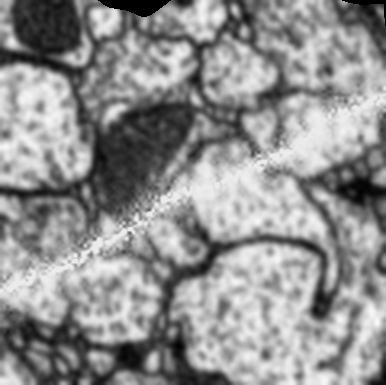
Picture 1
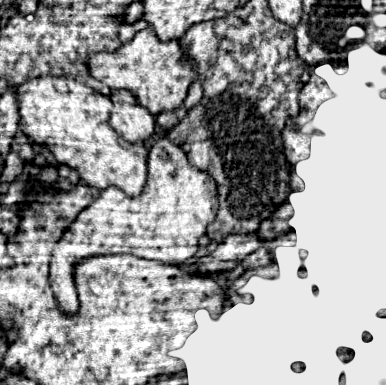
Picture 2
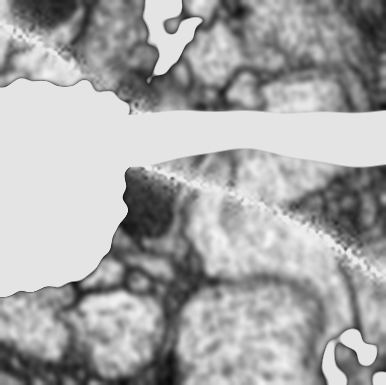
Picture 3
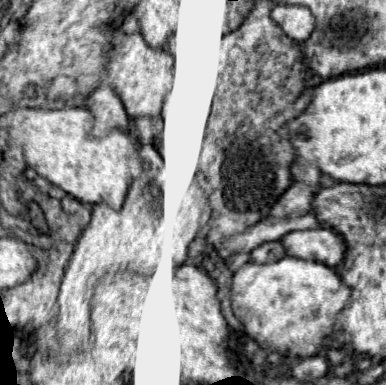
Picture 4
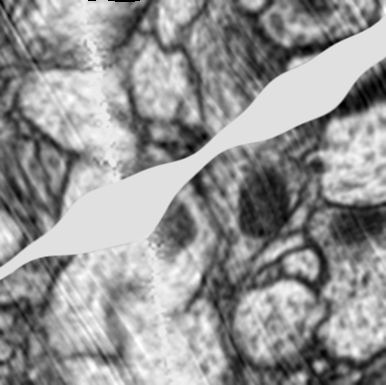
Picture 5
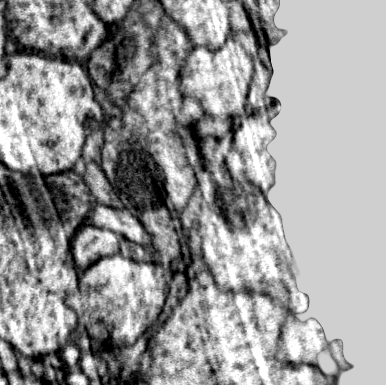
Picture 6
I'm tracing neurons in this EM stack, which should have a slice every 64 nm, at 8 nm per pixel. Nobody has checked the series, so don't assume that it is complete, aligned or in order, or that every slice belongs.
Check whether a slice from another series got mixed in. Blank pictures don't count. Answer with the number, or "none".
none

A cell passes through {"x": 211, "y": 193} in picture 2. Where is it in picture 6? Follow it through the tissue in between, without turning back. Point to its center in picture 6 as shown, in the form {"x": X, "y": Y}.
{"x": 248, "y": 247}

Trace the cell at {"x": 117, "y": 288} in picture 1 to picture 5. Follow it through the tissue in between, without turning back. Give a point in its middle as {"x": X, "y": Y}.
{"x": 276, "y": 324}

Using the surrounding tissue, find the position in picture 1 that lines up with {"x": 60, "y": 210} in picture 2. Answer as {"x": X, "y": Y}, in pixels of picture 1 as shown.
{"x": 334, "y": 210}

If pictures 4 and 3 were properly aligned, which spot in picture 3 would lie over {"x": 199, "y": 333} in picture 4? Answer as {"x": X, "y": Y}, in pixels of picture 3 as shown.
{"x": 199, "y": 359}

